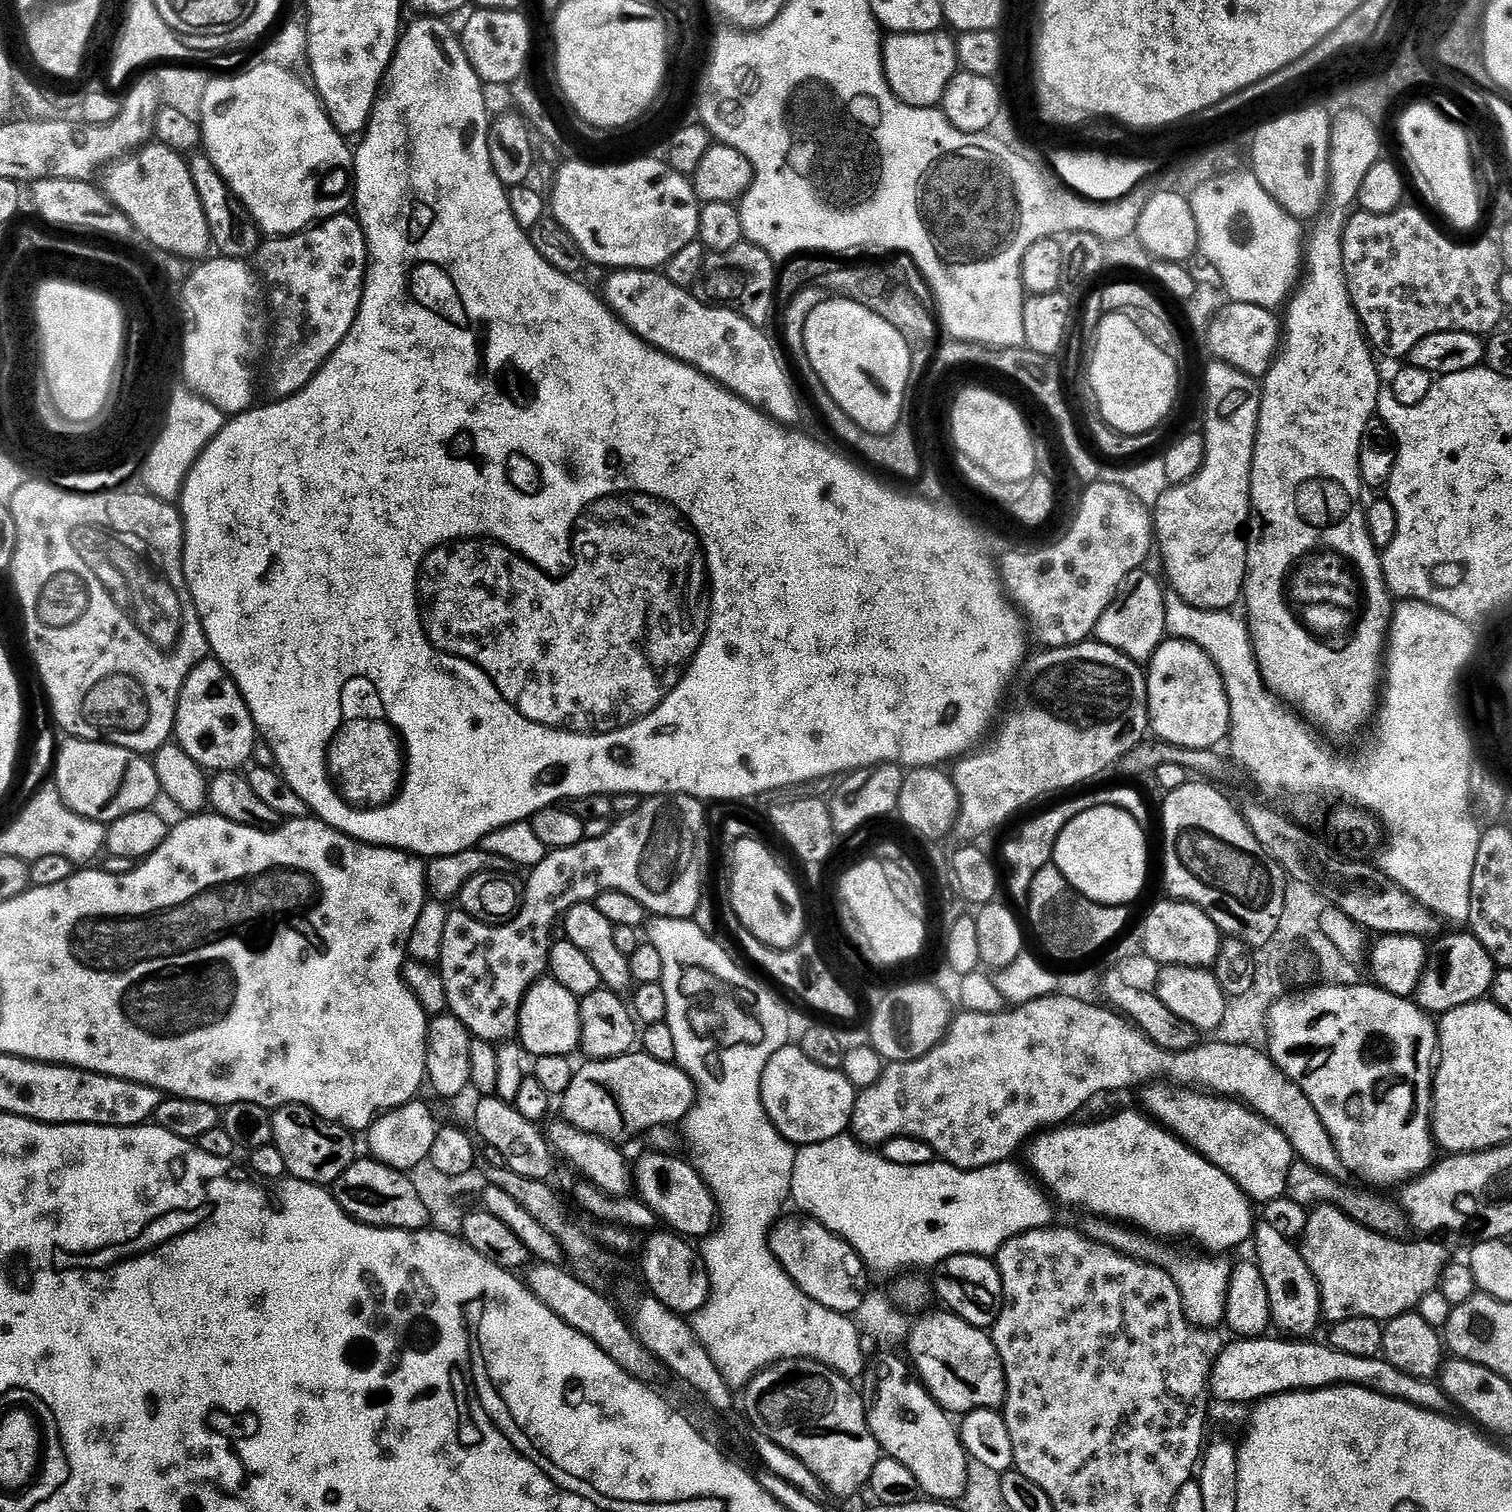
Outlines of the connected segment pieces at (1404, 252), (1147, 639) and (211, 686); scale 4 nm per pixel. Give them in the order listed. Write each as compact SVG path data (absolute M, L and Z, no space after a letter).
M1401 206L1395 212L1376 214L1354 211L1348 220L1348 225L1343 225L1340 242L1342 244L1342 262L1344 263L1344 278L1348 284L1348 296L1352 299L1352 306L1356 309L1356 316L1360 320L1360 327L1366 337L1367 343L1376 348L1384 356L1407 357L1408 351L1422 338L1430 338L1430 334L1446 334L1447 332L1465 332L1481 338L1487 337L1487 332L1492 332L1500 324L1504 316L1504 300L1500 297L1500 275L1506 272L1500 257L1500 245L1495 239L1480 240L1477 244L1455 244L1447 240L1422 213L1416 208Z
M1152 576L1142 577L1128 593L1126 592L1104 611L1096 624L1094 636L1099 643L1118 650L1134 661L1147 662L1152 659L1158 646L1164 643L1168 632L1168 609L1164 592Z
M205 658L196 665L196 669L186 678L180 691L180 700L176 704L176 727L174 740L182 751L191 758L200 769L212 774L235 773L252 756L258 744L258 729L248 712L246 702L240 697L239 690L232 683L228 671L214 658Z

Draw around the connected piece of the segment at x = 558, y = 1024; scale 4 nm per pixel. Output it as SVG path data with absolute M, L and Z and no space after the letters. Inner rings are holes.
M551 978L538 980L521 1002L518 1044L532 1058L540 1056L571 1057L571 1052L580 1048L580 1005L577 997L571 996L556 980Z

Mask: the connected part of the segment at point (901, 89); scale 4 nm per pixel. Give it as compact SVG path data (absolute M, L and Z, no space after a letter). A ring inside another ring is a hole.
M946 32L892 34L883 41L884 77L903 104L912 108L934 108L943 101L944 92L958 71L956 45Z

